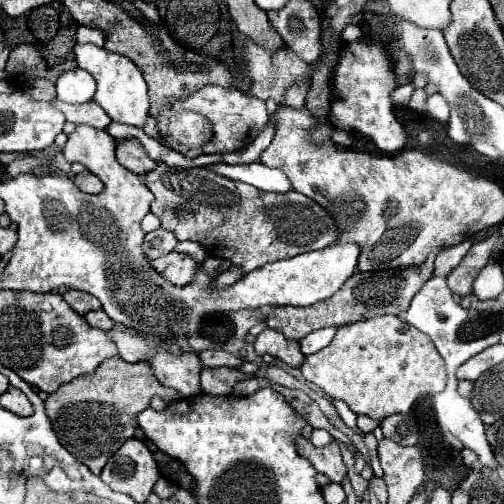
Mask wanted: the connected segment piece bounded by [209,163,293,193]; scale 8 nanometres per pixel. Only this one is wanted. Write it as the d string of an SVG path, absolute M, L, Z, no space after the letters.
M219 163L219 165L211 165L209 169L215 171L217 175L249 183L249 185L253 185L257 189L263 189L263 191L281 191L281 193L285 193L285 191L293 189L291 183L289 183L289 177L283 171L265 167L263 163L251 163L251 165L225 165L225 163Z

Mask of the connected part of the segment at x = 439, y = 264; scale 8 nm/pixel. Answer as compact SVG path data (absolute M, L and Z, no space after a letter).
M463 241L461 245L443 249L443 251L437 255L437 259L435 259L435 271L433 271L433 275L435 275L435 277L445 277L451 269L455 269L455 267L459 265L459 261L463 259L463 255L467 253L469 247L471 247L471 241Z

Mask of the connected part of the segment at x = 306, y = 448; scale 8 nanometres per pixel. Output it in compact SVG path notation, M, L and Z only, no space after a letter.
M299 437L297 439L297 447L299 447L299 453L305 455L313 463L313 467L319 473L327 475L331 481L341 483L343 477L347 475L343 459L341 459L341 449L339 449L339 445L335 441L331 441L325 447L315 447L305 437Z

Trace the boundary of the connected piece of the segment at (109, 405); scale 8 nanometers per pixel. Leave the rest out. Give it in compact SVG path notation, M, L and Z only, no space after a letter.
M119 357L107 359L91 375L83 375L71 383L63 383L45 401L47 415L53 429L65 449L71 451L81 463L85 463L95 475L101 473L107 459L133 437L137 429L135 415L149 407L149 399L159 395L167 403L181 399L177 391L171 391L157 383L153 369L147 363L127 363Z

